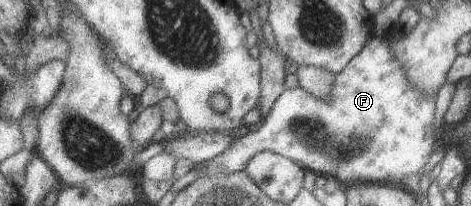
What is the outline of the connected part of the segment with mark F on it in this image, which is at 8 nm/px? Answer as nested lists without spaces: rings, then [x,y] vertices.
[[[373,36],[372,39],[364,46],[357,55],[353,55],[353,59],[349,59],[349,63],[345,65],[342,71],[339,71],[335,75],[335,81],[333,81],[333,87],[331,87],[327,95],[321,95],[321,97],[313,97],[309,95],[307,91],[303,91],[301,87],[295,87],[295,89],[284,89],[284,91],[275,99],[269,113],[265,116],[265,119],[261,121],[261,127],[255,132],[247,133],[245,137],[237,137],[235,141],[231,143],[229,149],[223,151],[223,155],[217,155],[213,159],[207,159],[205,162],[197,164],[197,173],[199,175],[229,175],[229,173],[244,171],[244,165],[257,153],[258,151],[271,151],[271,153],[277,153],[282,157],[291,159],[299,164],[305,171],[312,171],[316,176],[322,176],[325,178],[333,178],[338,184],[345,185],[357,185],[357,183],[393,183],[399,184],[403,175],[409,175],[421,171],[425,163],[427,163],[430,155],[433,151],[433,144],[435,143],[433,133],[433,114],[435,109],[436,95],[431,97],[421,97],[407,81],[405,77],[405,71],[403,67],[399,65],[399,61],[393,57],[393,51],[389,49],[389,43],[387,39]]]

